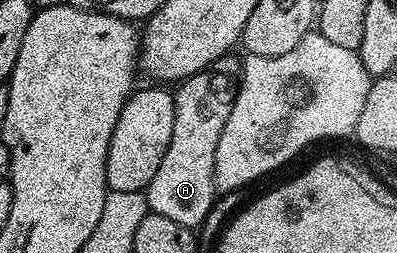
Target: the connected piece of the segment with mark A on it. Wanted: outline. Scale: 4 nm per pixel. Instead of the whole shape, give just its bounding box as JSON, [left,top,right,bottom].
[145,55,242,229]

